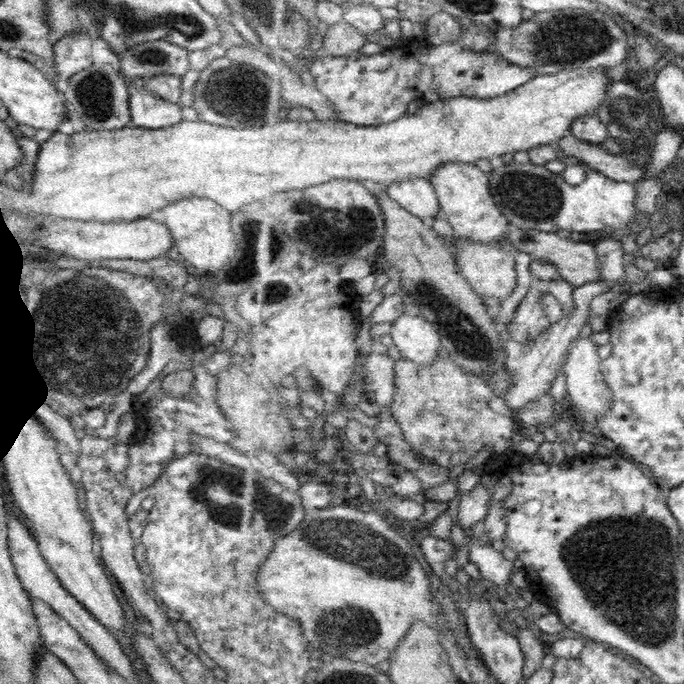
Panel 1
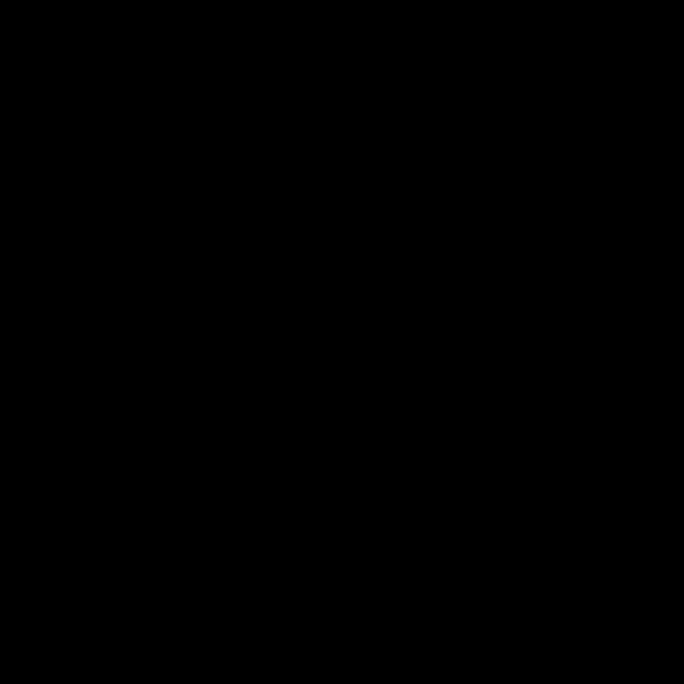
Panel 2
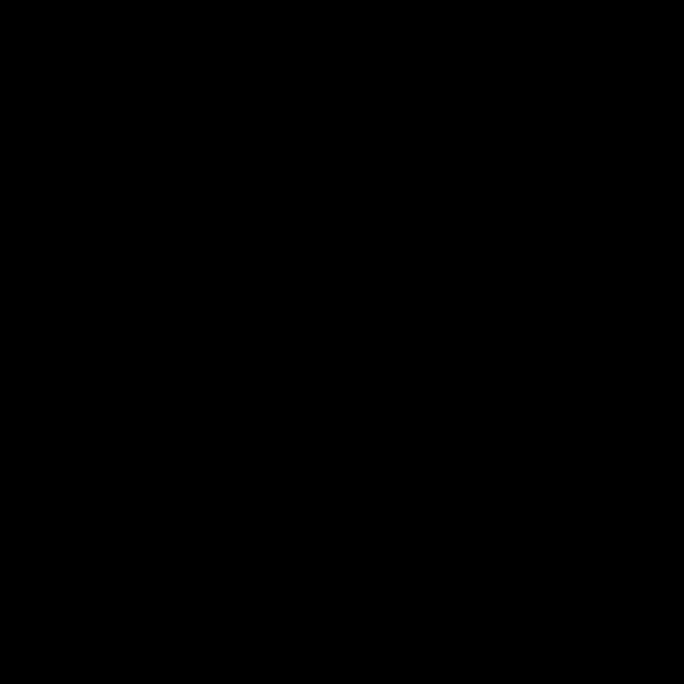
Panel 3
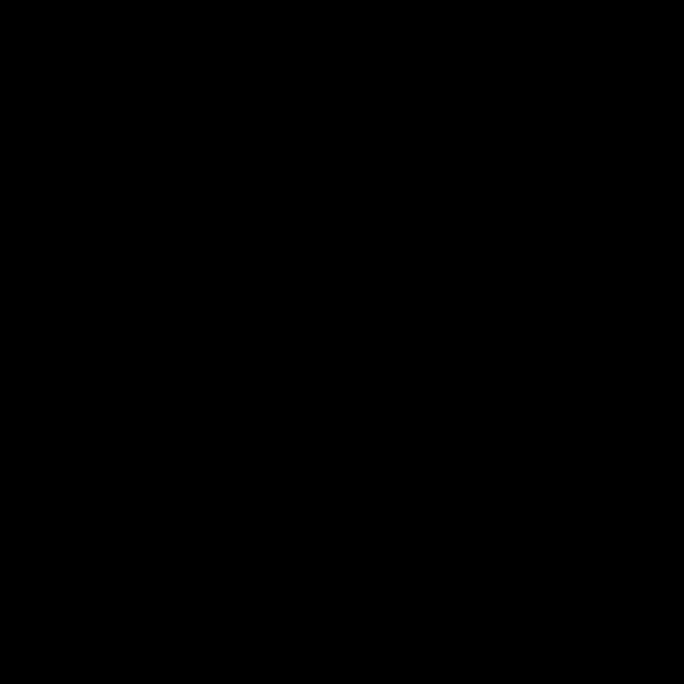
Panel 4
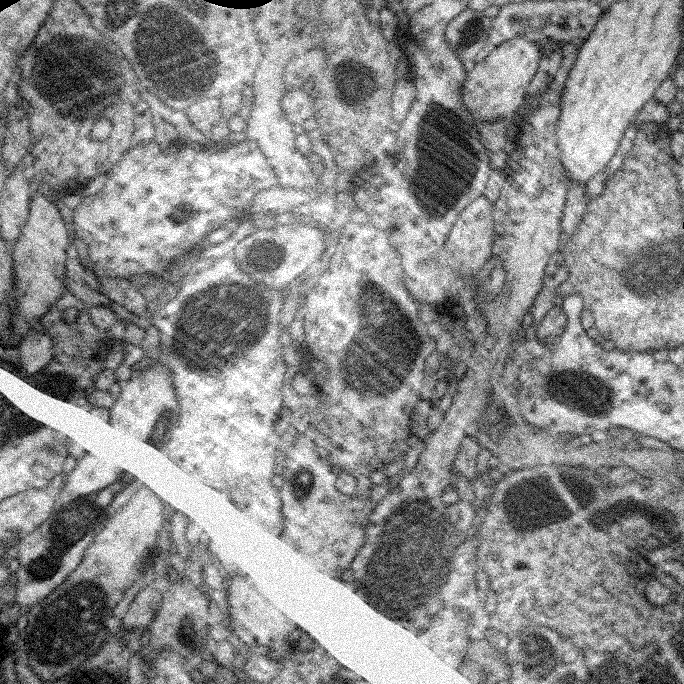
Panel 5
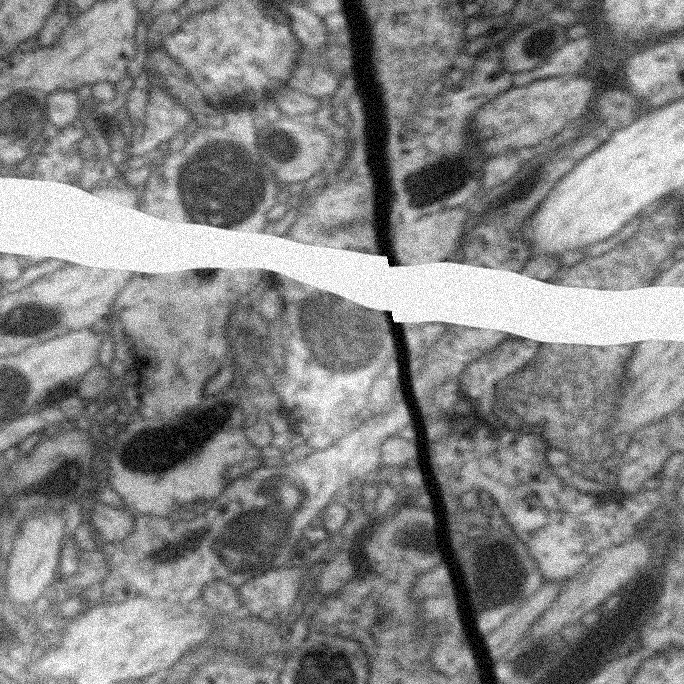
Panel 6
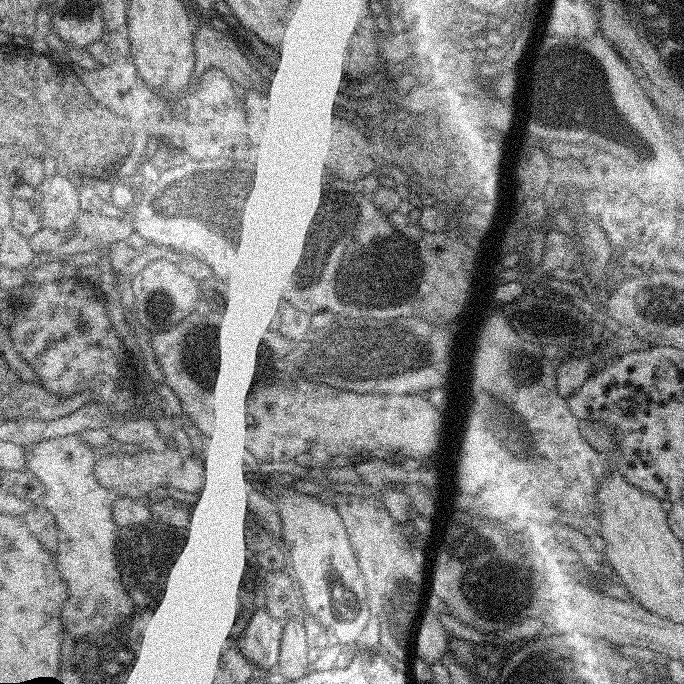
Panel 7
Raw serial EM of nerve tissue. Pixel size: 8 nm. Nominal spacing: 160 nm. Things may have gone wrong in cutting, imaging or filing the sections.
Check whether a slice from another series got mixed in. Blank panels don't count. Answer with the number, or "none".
none

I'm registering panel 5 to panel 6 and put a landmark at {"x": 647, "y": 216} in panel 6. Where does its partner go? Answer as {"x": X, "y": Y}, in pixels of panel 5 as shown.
{"x": 626, "y": 149}

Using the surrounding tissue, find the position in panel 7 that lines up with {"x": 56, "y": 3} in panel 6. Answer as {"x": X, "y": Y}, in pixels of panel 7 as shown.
{"x": 13, "y": 500}

